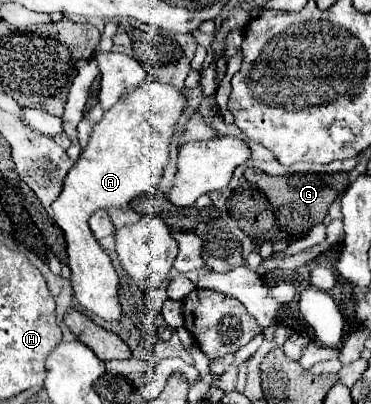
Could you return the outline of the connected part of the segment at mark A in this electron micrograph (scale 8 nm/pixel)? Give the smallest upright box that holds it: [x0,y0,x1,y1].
[52,81,186,321]

